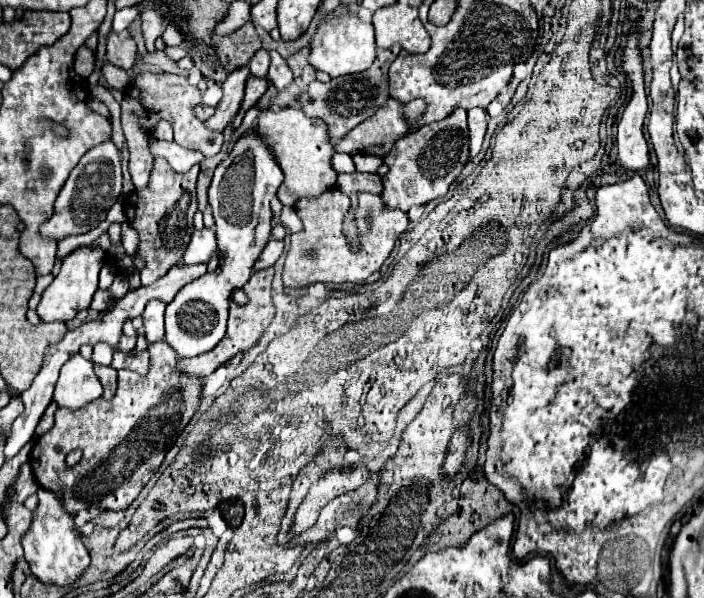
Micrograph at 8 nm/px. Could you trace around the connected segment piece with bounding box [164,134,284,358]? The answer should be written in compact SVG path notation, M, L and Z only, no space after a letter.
M258 134L242 136L226 160L216 168L208 198L216 220L216 240L220 250L220 266L214 272L186 284L166 306L166 342L182 358L194 358L208 352L226 334L228 306L232 292L242 288L252 274L252 266L262 254L272 232L270 200L276 196L284 174L272 152Z

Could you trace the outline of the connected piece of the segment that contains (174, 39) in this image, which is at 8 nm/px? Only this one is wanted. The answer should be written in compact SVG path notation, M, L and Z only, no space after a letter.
M168 26L162 34L162 40L166 46L180 46L184 42L184 36L182 36L182 32L178 32L176 26Z

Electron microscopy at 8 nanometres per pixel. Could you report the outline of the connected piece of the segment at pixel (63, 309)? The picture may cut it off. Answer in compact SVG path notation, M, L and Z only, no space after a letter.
M82 246L76 252L72 252L68 258L64 258L60 274L54 278L54 282L44 290L42 300L36 308L36 314L40 316L40 322L68 322L72 320L80 310L88 308L92 302L94 292L98 290L98 272L106 262L106 254L100 248Z

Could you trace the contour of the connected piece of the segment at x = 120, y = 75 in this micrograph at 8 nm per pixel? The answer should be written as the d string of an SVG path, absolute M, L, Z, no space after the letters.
M108 62L102 66L102 74L109 87L124 91L129 85L129 76L125 70L122 70Z

